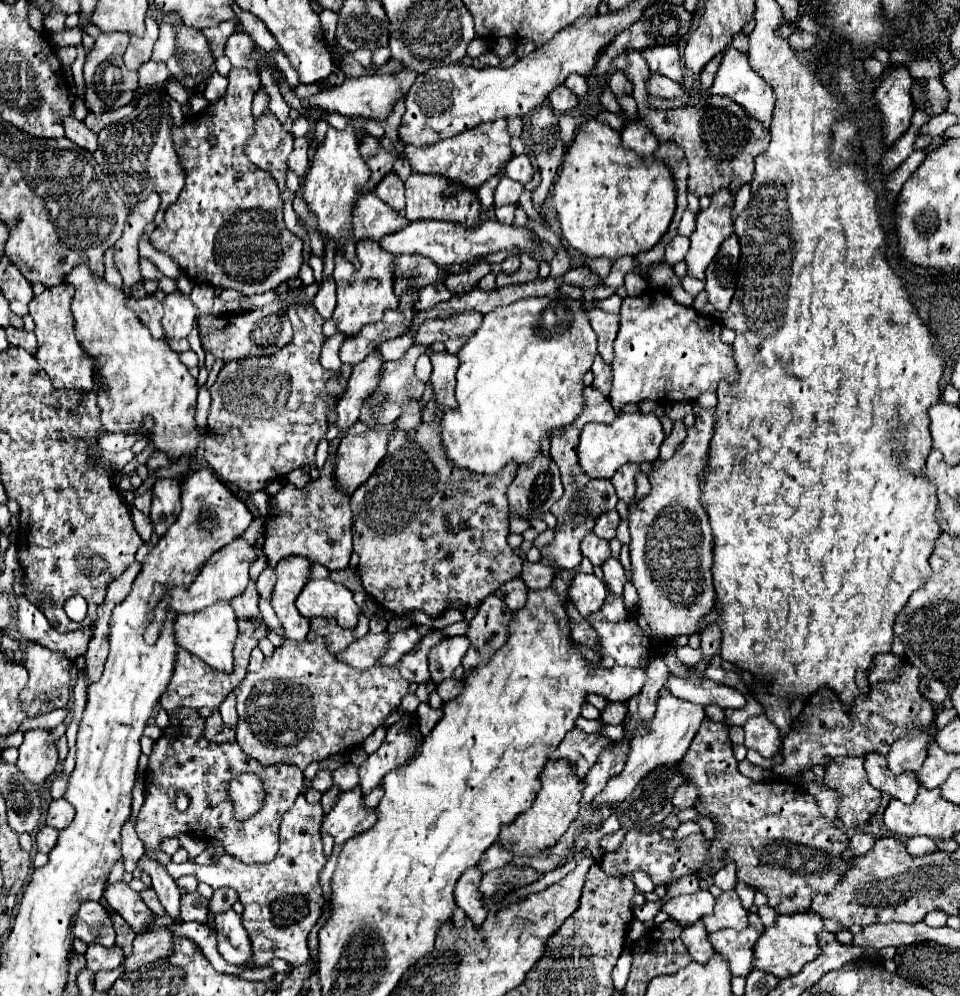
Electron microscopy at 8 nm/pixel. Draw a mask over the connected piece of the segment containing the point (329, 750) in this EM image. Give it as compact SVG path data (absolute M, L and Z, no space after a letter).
M285 640L275 652L265 658L261 670L247 672L243 682L233 690L237 698L239 726L237 744L251 758L263 766L271 764L295 764L305 770L311 762L321 762L339 752L351 752L373 734L377 726L401 704L409 692L409 682L403 680L399 666L373 666L357 670L335 658L327 648L327 640Z

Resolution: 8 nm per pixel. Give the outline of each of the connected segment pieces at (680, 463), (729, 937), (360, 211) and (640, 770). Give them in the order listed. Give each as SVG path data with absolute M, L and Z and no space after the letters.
M715 408L701 410L697 414L695 426L687 432L683 444L675 450L675 454L661 462L655 462L655 470L649 476L651 494L645 496L641 502L629 506L629 532L631 532L631 580L639 592L639 602L627 618L619 622L599 620L593 628L597 632L597 652L601 656L611 656L619 666L637 666L637 658L647 652L649 644L661 644L663 640L671 640L675 636L691 636L699 630L699 622L715 604L715 590L713 590L713 534L709 528L709 516L701 506L701 472L707 468L709 456L709 442L715 430Z
M747 926L745 930L719 930L709 934L713 948L729 962L733 976L749 976L753 970L753 944L757 942L759 930Z
M369 192L361 196L355 204L353 212L353 230L355 240L373 238L381 240L383 236L391 232L399 232L399 228L405 228L409 220L403 216L403 212L395 212L389 204L383 204L375 192Z
M661 688L655 718L651 722L651 726L647 730L641 728L635 734L635 738L631 740L631 750L629 750L629 758L627 758L623 772L607 782L607 788L603 790L601 796L595 798L593 806L599 806L599 804L615 806L615 804L623 802L647 772L651 772L659 766L669 766L669 764L679 762L685 756L685 752L689 750L689 744L691 744L695 732L699 730L703 718L705 718L705 708L701 704L691 704L687 700L679 700L677 696L671 696L671 692L667 692L667 688Z

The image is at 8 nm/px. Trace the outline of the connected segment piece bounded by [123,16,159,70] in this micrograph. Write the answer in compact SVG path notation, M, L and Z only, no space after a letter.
M151 16L145 18L145 24L147 24L145 34L143 36L131 36L129 48L123 54L123 62L125 62L125 66L129 70L137 70L141 64L151 60L153 44L155 44L155 40L159 36L159 26L157 26L157 22Z

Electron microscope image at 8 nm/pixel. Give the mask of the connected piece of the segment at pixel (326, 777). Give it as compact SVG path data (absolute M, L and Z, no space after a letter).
M319 770L317 774L315 774L315 778L311 780L311 788L315 788L315 790L319 790L319 792L325 792L327 788L331 788L331 772L329 770Z

